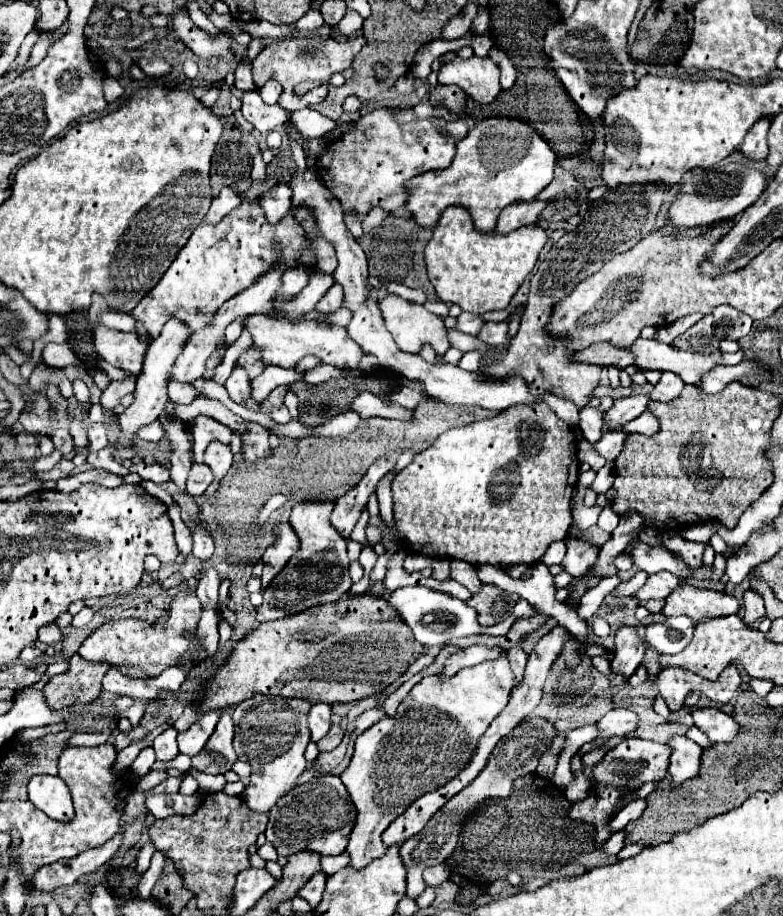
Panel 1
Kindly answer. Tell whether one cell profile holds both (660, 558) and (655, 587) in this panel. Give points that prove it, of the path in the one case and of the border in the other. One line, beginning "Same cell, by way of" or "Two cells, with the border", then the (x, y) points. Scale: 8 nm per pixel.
Two cells, with the border (649, 574), (658, 573), (659, 571), (669, 571), (669, 573), (673, 573), (673, 575), (676, 575), (683, 581)

